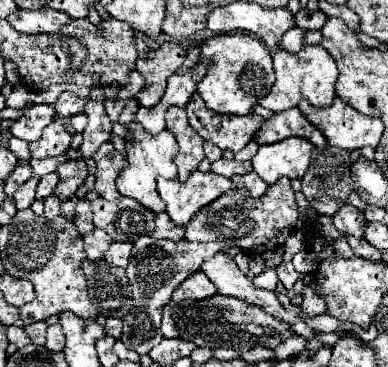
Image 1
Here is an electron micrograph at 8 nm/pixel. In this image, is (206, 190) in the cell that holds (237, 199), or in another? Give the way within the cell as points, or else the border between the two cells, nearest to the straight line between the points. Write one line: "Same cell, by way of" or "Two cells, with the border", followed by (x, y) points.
Two cells, with the border (185, 227), (202, 208), (208, 207), (208, 204), (222, 196), (224, 192), (231, 191), (231, 189), (237, 187)

